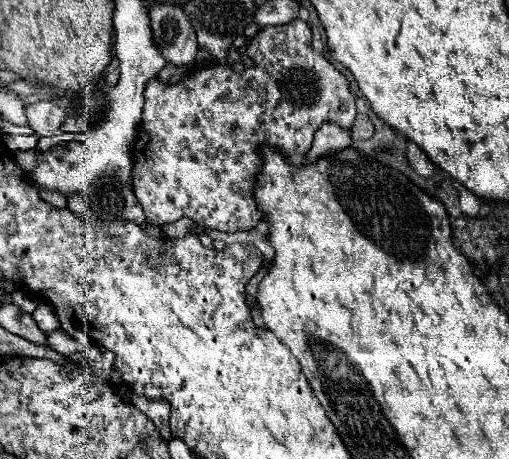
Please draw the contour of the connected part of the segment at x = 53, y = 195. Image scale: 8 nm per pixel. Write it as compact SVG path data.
M35 186L45 201L49 202L53 206L57 208L67 208L67 198L56 191L50 191L43 188L40 188L40 186Z

